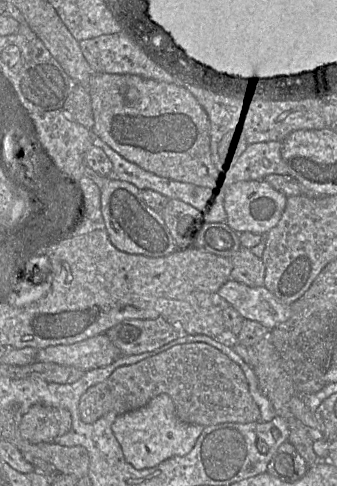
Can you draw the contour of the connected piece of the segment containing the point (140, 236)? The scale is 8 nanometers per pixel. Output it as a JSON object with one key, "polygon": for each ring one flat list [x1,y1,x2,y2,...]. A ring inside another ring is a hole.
{"polygon":[[86,162,83,163,83,176,91,179,100,189,103,227,118,250,148,257,164,257,178,250,160,212,146,205,141,190,135,185,113,176,99,175]]}

